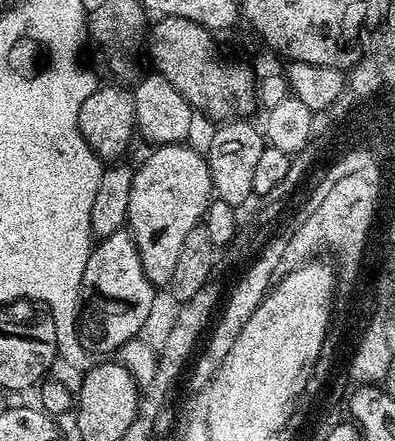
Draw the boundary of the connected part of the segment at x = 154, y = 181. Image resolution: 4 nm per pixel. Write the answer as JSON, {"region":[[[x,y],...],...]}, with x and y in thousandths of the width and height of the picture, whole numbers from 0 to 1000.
{"region":[[[461,322],[453,327],[410,327],[390,333],[385,338],[387,347],[357,374],[344,374],[337,392],[329,456],[322,458],[322,522],[337,533],[337,546],[352,567],[352,594],[362,594],[362,621],[372,621],[372,630],[390,649],[425,649],[433,639],[433,621],[443,621],[443,592],[453,587],[453,567],[463,560],[463,540],[473,540],[473,522],[484,522],[494,510],[511,506],[519,478],[529,472],[529,458],[542,451],[529,372],[506,342],[496,345],[494,338],[476,336],[478,331],[476,324]]]}

